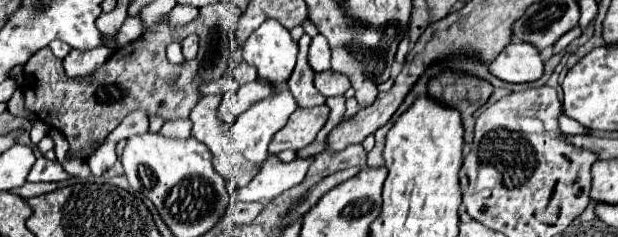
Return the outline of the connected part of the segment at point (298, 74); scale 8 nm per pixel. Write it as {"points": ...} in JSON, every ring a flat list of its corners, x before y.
{"points":[[305,34,299,40,299,54,297,54,297,66,289,78,289,92,297,98,297,106,299,108,313,108,313,106,321,106,325,104,325,96,321,96,317,92,317,88,313,86,313,76,315,72,311,70,311,66,307,64,307,52,309,52,309,44,311,38]]}

